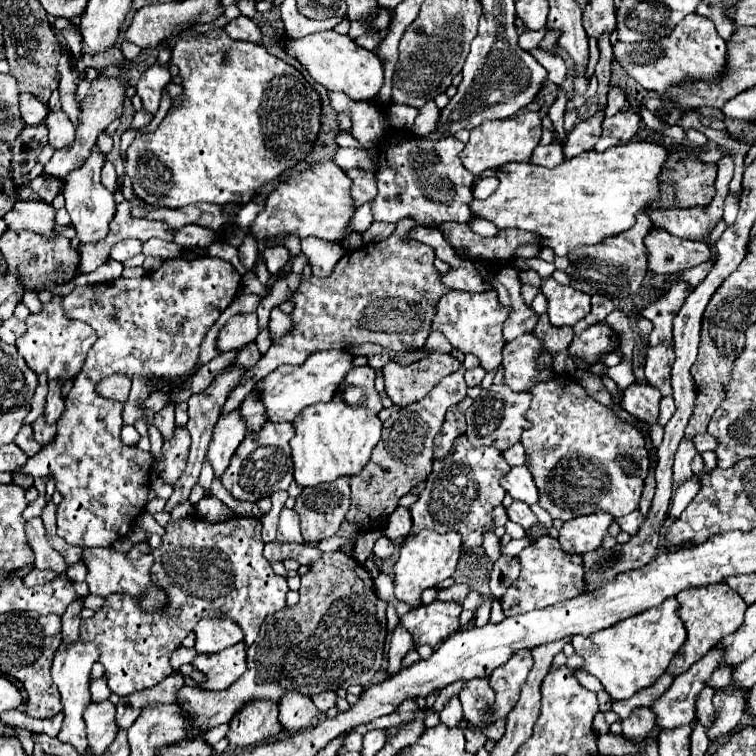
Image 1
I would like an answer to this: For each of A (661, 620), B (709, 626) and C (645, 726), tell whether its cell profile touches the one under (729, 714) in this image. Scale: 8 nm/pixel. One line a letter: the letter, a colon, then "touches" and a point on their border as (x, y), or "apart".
A: apart
B: apart
C: apart

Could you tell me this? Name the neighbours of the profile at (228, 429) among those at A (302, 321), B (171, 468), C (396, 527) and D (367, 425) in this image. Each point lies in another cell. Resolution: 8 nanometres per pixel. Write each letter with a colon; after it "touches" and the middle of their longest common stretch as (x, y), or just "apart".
A: apart
B: apart
C: apart
D: apart

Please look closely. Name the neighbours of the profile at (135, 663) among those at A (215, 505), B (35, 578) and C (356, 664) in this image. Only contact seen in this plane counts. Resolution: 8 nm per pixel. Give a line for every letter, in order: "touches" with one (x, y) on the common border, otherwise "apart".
A: touches (213, 522)
B: apart
C: touches (263, 622)

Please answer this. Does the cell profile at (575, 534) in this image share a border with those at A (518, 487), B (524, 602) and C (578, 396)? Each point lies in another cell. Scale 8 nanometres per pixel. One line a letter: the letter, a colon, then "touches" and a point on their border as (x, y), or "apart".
A: apart
B: touches (566, 551)
C: touches (590, 513)

